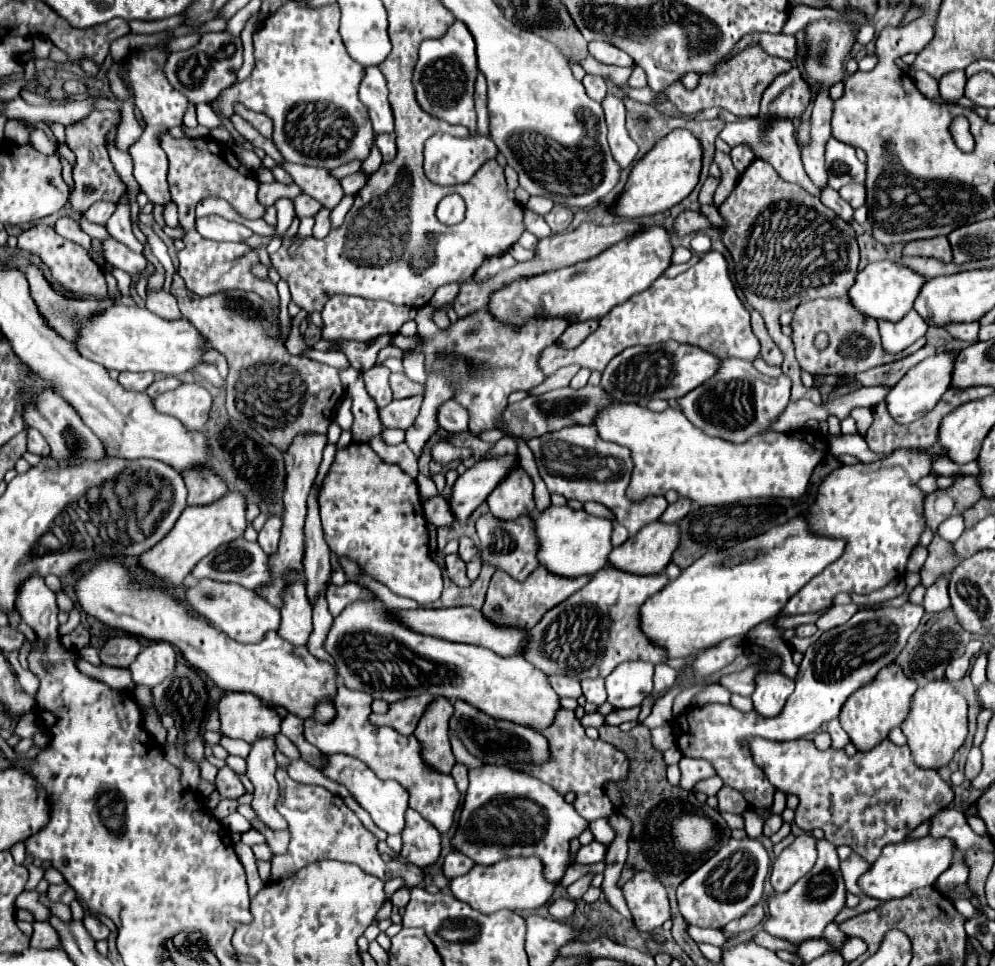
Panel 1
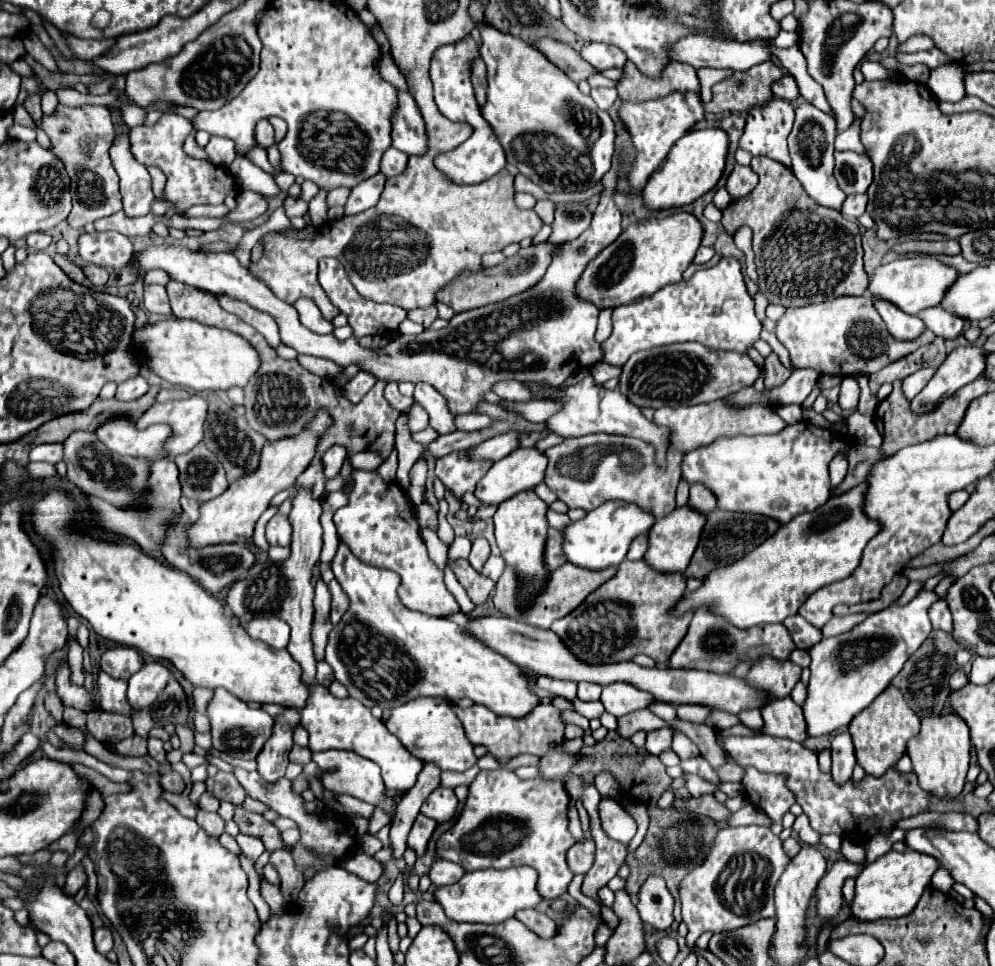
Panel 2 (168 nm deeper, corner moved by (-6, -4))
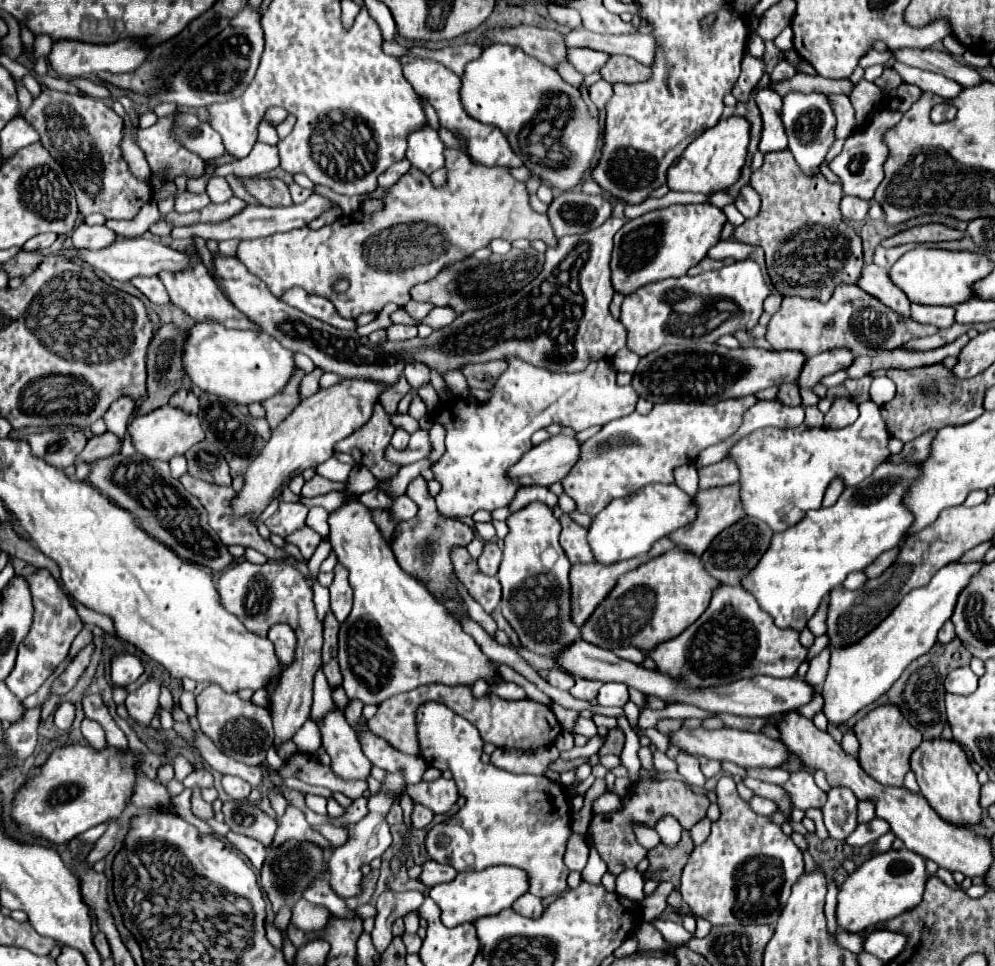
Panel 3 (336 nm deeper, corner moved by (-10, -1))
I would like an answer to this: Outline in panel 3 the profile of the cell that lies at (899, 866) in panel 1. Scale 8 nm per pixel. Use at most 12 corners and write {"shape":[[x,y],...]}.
{"shape":[[867,859],[841,885],[837,925],[859,933],[919,905],[925,859]]}

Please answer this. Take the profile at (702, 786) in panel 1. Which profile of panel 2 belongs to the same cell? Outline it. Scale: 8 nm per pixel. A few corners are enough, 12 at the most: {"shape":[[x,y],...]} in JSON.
{"shape":[[693,774],[687,778],[687,790],[693,798],[713,794],[719,784]]}

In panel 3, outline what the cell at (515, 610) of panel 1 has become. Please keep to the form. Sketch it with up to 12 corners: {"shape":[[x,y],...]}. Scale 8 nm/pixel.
{"shape":[[645,559],[571,567],[573,621],[585,625],[617,579]]}

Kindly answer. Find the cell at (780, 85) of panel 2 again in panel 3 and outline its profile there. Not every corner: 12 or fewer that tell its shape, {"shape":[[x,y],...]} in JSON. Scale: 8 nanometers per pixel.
{"shape":[[789,61],[775,65],[771,79],[781,81],[797,73]]}

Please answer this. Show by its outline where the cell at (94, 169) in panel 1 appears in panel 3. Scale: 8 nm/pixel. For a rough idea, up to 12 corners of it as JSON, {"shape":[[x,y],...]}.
{"shape":[[43,89],[25,113],[79,213],[131,219],[153,199],[103,101]]}

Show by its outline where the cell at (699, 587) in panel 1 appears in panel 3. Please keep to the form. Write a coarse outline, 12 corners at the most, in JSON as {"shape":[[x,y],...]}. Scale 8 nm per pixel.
{"shape":[[919,463],[879,465],[773,535],[743,587],[803,631],[897,547]]}

